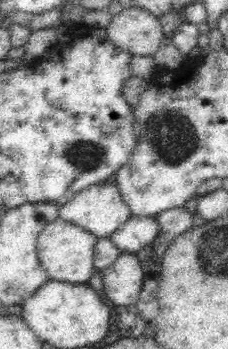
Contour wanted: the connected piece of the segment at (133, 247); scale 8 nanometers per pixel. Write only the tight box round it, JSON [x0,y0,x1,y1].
[108,217,158,253]

